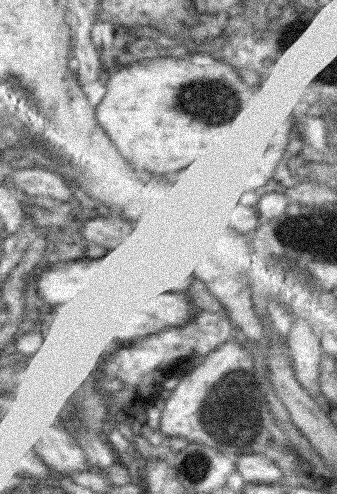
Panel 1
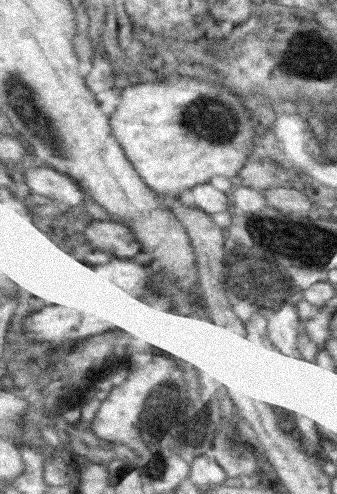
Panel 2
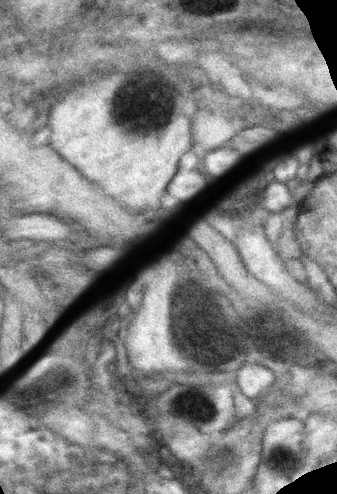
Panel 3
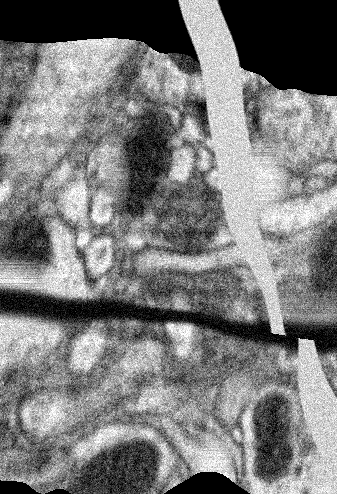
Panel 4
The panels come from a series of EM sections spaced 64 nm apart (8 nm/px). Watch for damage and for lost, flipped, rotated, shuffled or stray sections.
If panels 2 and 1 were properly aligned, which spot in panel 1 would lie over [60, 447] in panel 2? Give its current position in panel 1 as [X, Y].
[131, 448]

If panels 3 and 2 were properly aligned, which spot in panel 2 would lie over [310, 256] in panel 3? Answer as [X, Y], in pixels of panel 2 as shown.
[329, 346]

